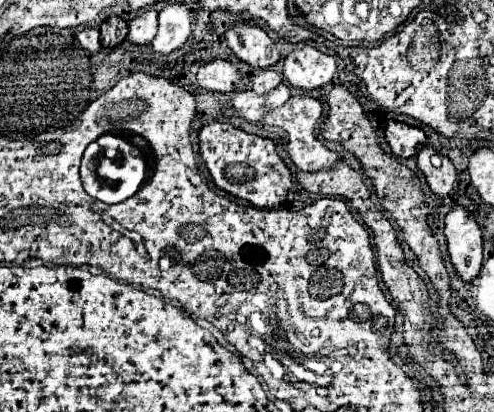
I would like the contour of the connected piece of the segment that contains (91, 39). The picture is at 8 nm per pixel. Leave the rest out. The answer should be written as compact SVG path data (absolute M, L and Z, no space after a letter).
M86 27L86 29L82 29L82 31L78 31L78 43L84 47L84 49L88 49L88 51L98 51L102 45L100 45L100 39L98 39L98 35L100 35L100 31L98 31L98 27Z

